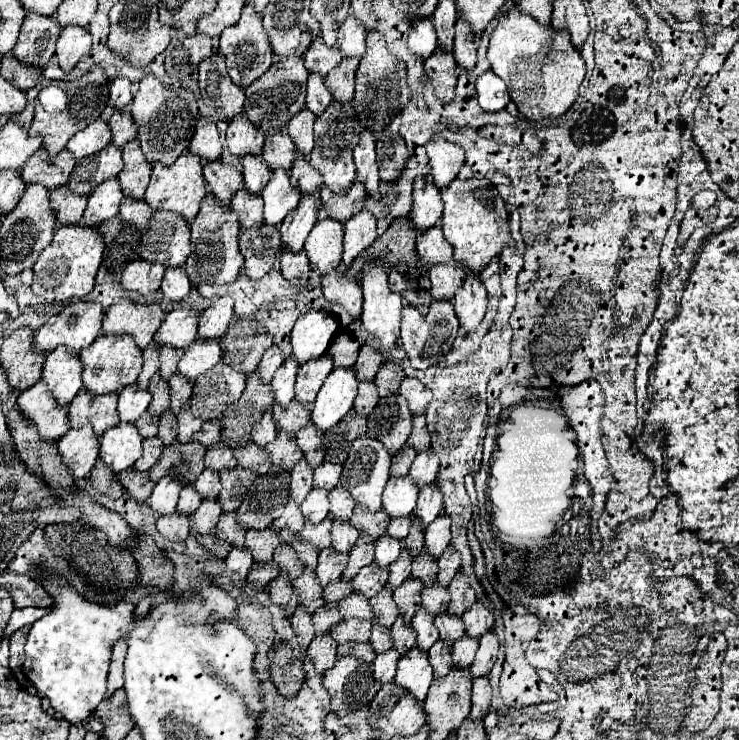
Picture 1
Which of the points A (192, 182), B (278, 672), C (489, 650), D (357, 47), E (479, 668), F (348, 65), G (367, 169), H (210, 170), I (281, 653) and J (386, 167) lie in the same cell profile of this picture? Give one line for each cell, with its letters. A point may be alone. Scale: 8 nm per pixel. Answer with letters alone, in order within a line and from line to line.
A
B I
C E
D
F
G
H
J

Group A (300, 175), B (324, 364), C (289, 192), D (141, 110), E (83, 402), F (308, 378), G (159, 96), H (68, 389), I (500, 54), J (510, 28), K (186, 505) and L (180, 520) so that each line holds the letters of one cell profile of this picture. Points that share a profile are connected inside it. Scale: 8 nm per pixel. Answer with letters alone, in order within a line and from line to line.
A
B F
C
D G
E
H
I J
K
L

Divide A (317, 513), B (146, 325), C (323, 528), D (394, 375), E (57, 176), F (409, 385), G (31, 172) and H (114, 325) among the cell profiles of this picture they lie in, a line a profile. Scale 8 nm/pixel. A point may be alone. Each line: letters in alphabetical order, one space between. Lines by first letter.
A
B H
C
D
E G
F

